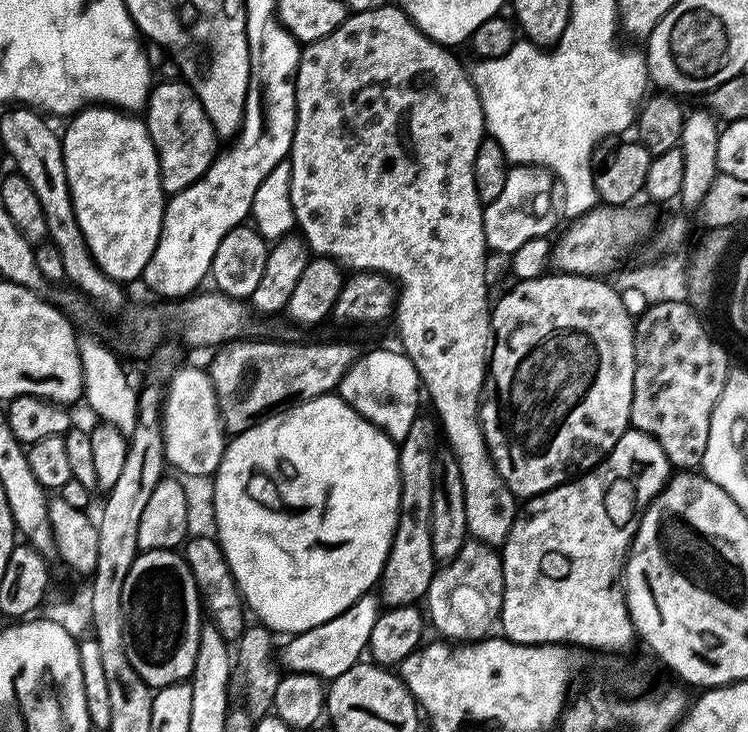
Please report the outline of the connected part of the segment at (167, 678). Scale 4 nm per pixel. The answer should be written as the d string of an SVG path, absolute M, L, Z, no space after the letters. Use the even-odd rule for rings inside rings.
M150 550L140 552L130 574L126 574L126 583L122 586L122 618L124 619L124 641L130 666L140 672L152 689L164 688L168 684L179 684L187 681L194 670L194 658L198 658L198 642L202 627L202 601L200 589L190 570L188 561L179 551Z

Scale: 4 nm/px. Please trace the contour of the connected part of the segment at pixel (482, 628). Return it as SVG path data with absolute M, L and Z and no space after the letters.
M468 539L454 559L437 567L426 597L426 616L448 642L479 642L499 621L504 601L504 575L500 552L491 544Z

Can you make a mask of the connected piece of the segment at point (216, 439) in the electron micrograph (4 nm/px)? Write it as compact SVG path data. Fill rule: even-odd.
M177 367L166 385L162 423L164 425L164 459L180 472L188 476L211 477L217 470L224 457L226 447L226 425L221 420L220 401L216 399L215 388L212 385L209 373L202 367L184 368Z

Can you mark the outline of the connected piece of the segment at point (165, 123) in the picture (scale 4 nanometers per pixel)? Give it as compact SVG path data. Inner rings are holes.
M180 80L157 83L148 93L148 133L160 163L160 181L165 193L180 192L212 165L218 155L218 137L194 89Z

